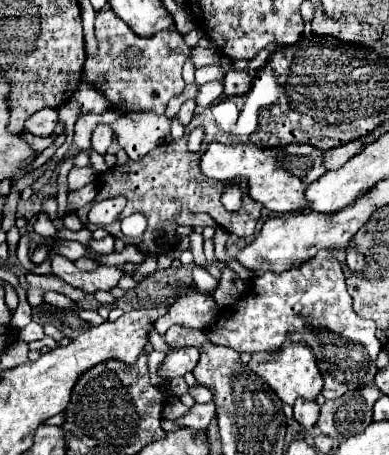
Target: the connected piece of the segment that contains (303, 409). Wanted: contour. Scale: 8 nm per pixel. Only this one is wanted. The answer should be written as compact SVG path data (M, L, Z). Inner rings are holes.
M297 398L295 404L293 404L293 418L305 428L313 428L317 418L319 418L319 406L317 402L311 402L311 400L305 400L305 398Z

